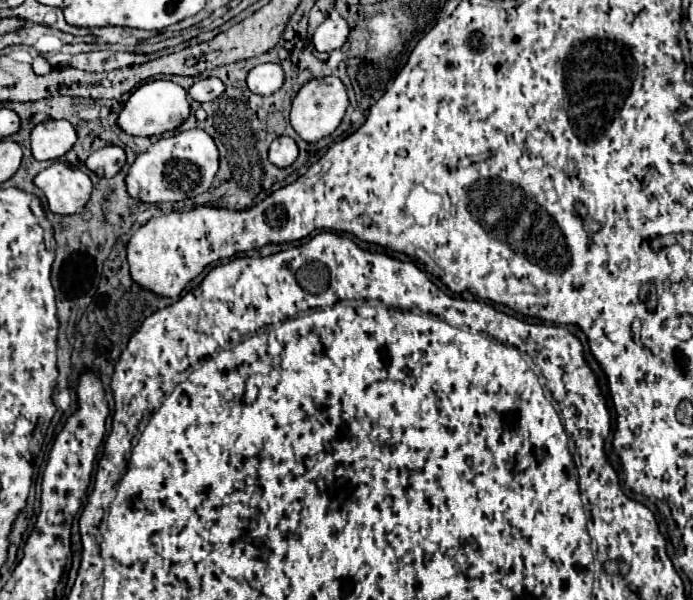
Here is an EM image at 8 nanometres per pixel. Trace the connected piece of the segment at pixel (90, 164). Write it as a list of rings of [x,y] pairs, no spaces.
[[[105,146],[105,148],[97,150],[97,152],[93,152],[87,158],[85,166],[91,172],[95,172],[97,176],[101,176],[101,178],[113,178],[123,168],[125,160],[127,160],[127,156],[125,156],[123,148],[119,148],[119,146]]]

